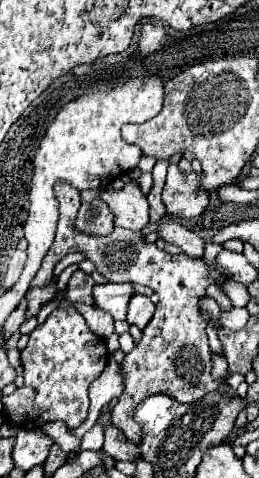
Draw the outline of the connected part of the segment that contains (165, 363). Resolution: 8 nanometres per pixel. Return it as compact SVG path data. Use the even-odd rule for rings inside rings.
M58 183L56 197L60 201L60 219L56 229L56 239L50 251L46 253L42 267L32 279L32 287L48 285L52 281L54 265L72 251L82 251L90 261L94 261L96 269L112 283L142 283L152 287L160 303L156 305L154 319L144 327L144 335L140 343L124 357L120 363L120 373L124 379L124 393L118 397L118 403L112 407L112 425L118 427L126 439L138 443L140 441L140 425L134 421L132 413L140 401L154 393L166 393L180 403L194 403L202 399L206 393L218 389L218 383L212 379L210 369L210 347L206 335L206 321L198 313L198 299L206 295L206 287L216 283L224 271L216 263L196 261L184 253L170 255L158 249L156 245L146 245L142 241L142 233L134 233L128 229L114 229L110 237L90 237L86 233L76 231L74 217L80 207L80 191L70 187L68 183ZM196 377L196 381L192 381Z

